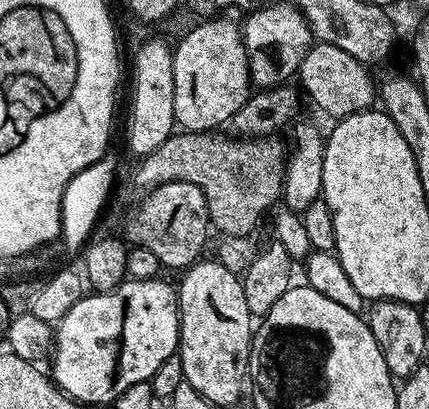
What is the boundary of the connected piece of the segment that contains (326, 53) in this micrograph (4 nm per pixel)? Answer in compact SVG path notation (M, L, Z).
M316 41L306 51L306 55L300 64L300 72L298 74L298 85L308 97L321 109L324 113L329 113L332 119L349 117L355 113L361 113L367 109L373 108L378 101L378 85L368 74L369 66L365 62L354 59L354 55L346 55L346 51L342 51L342 47L334 47L325 41Z

